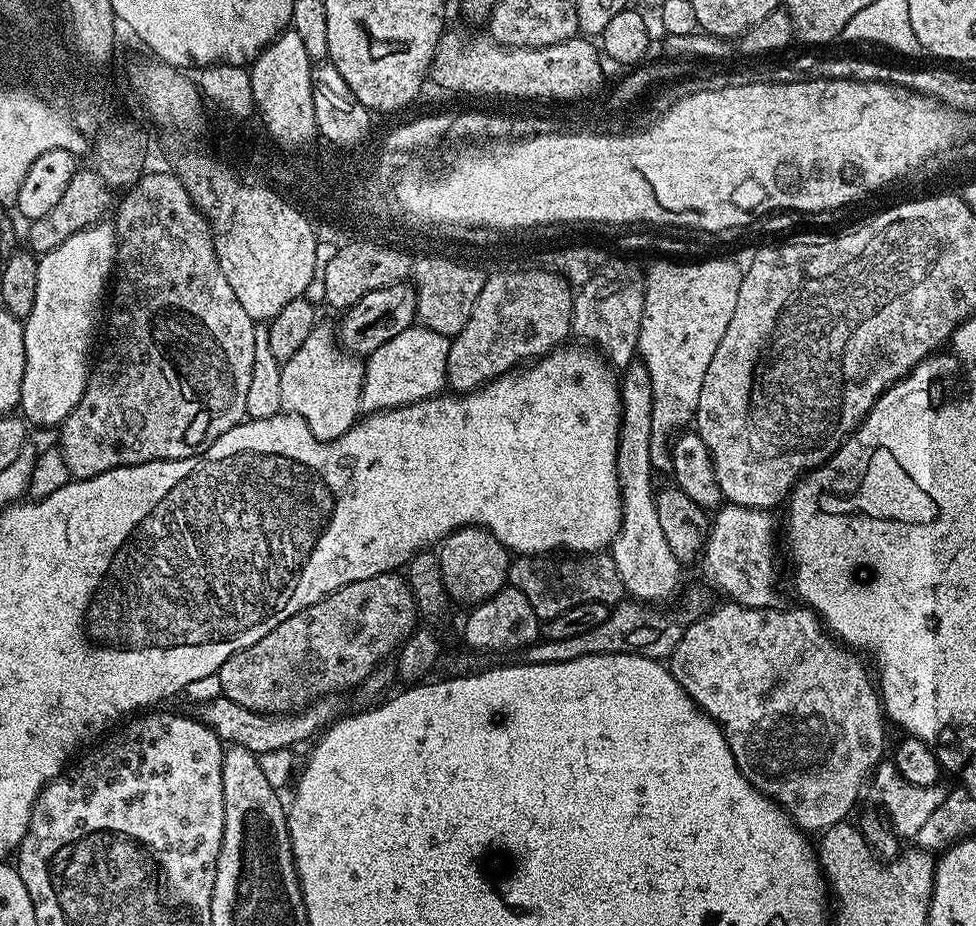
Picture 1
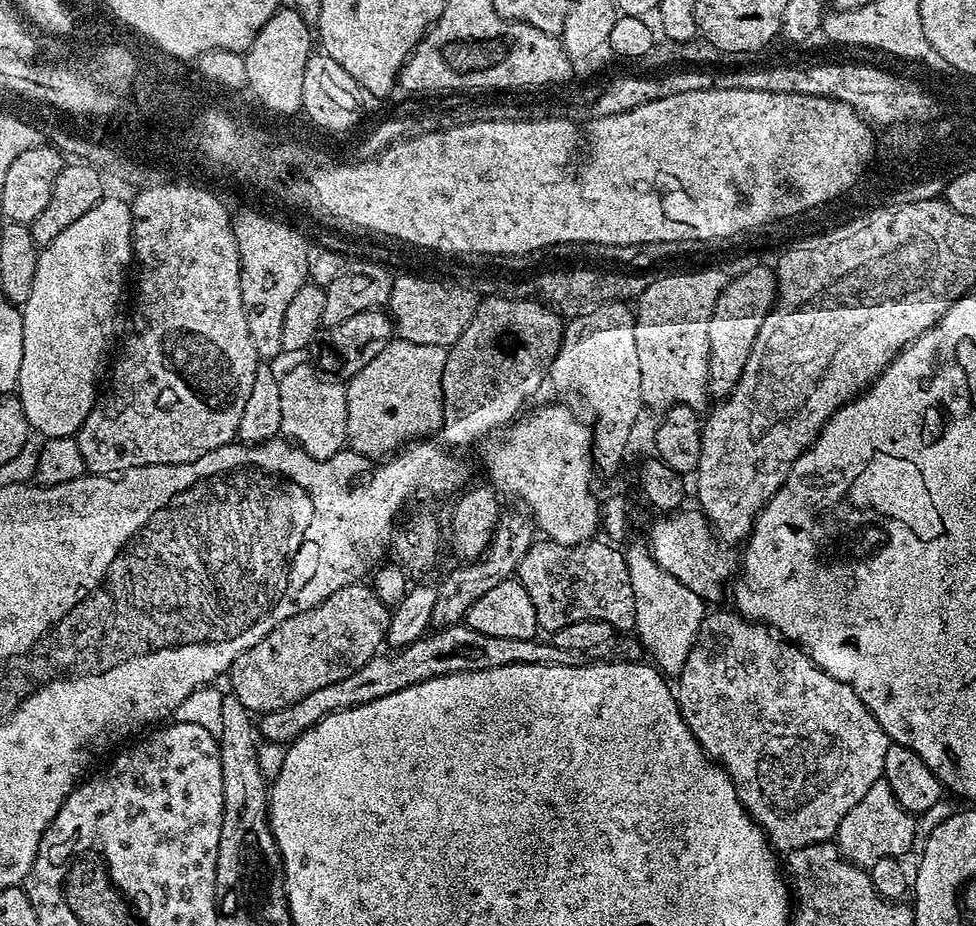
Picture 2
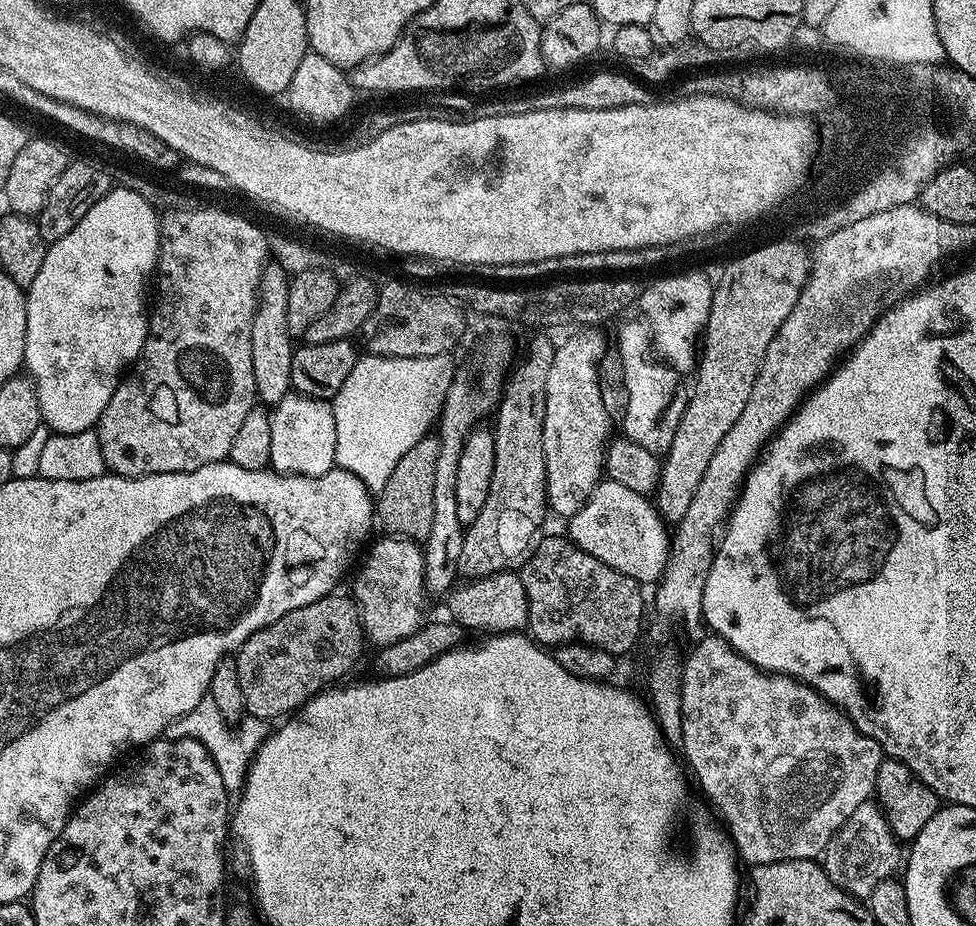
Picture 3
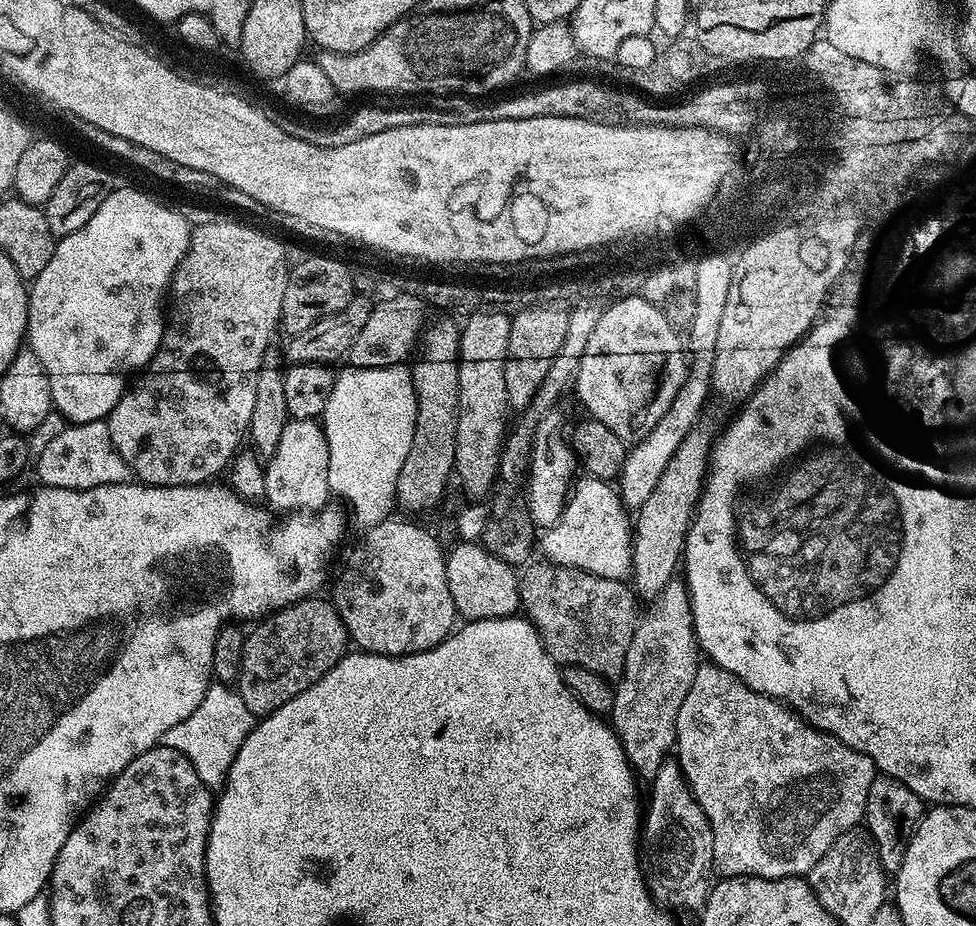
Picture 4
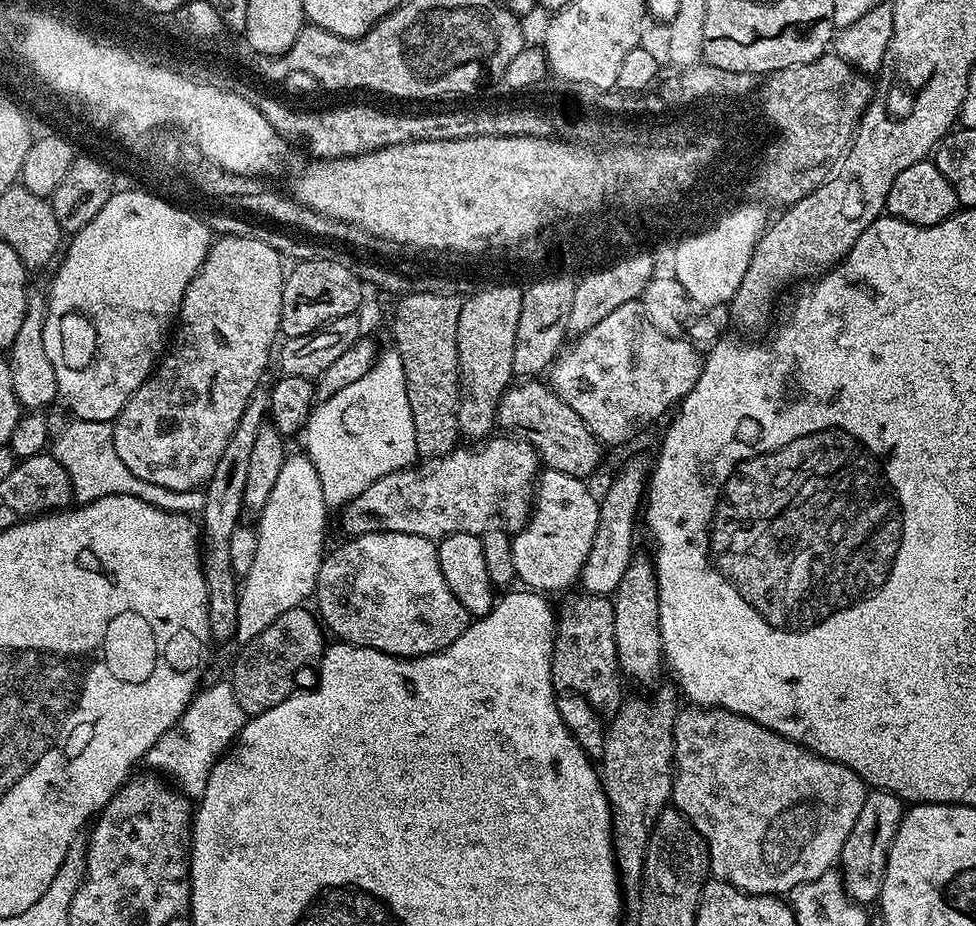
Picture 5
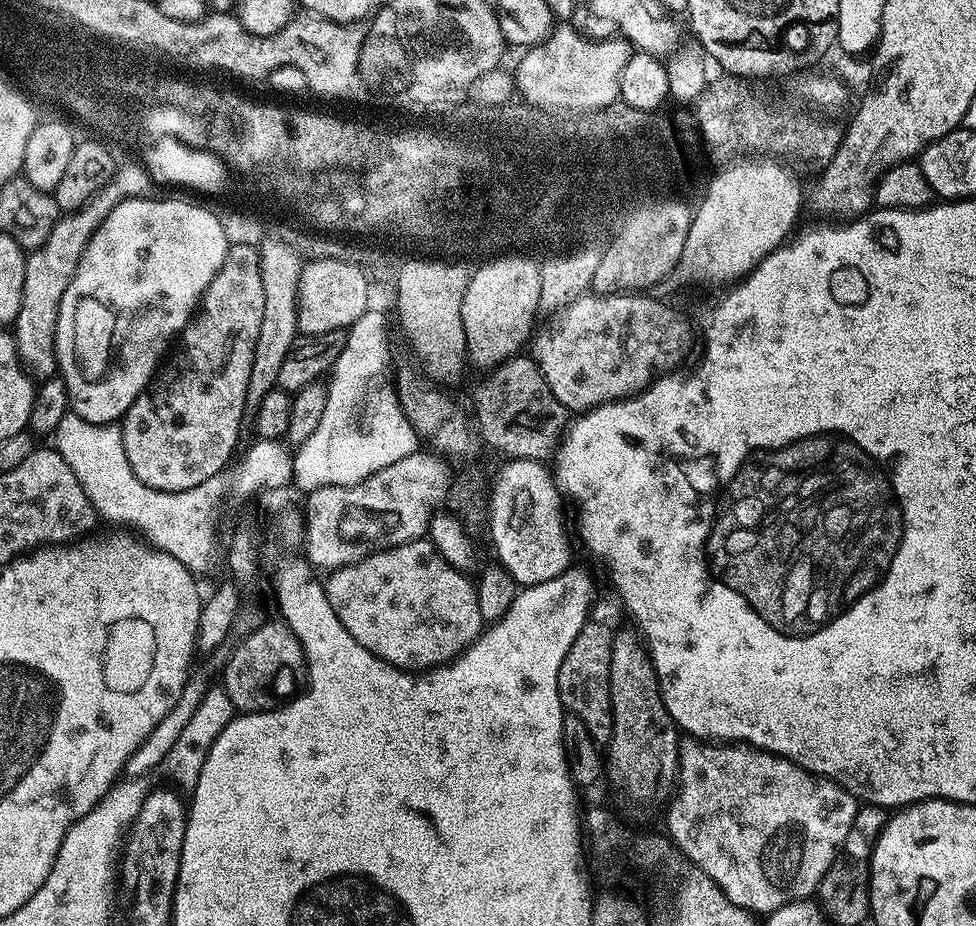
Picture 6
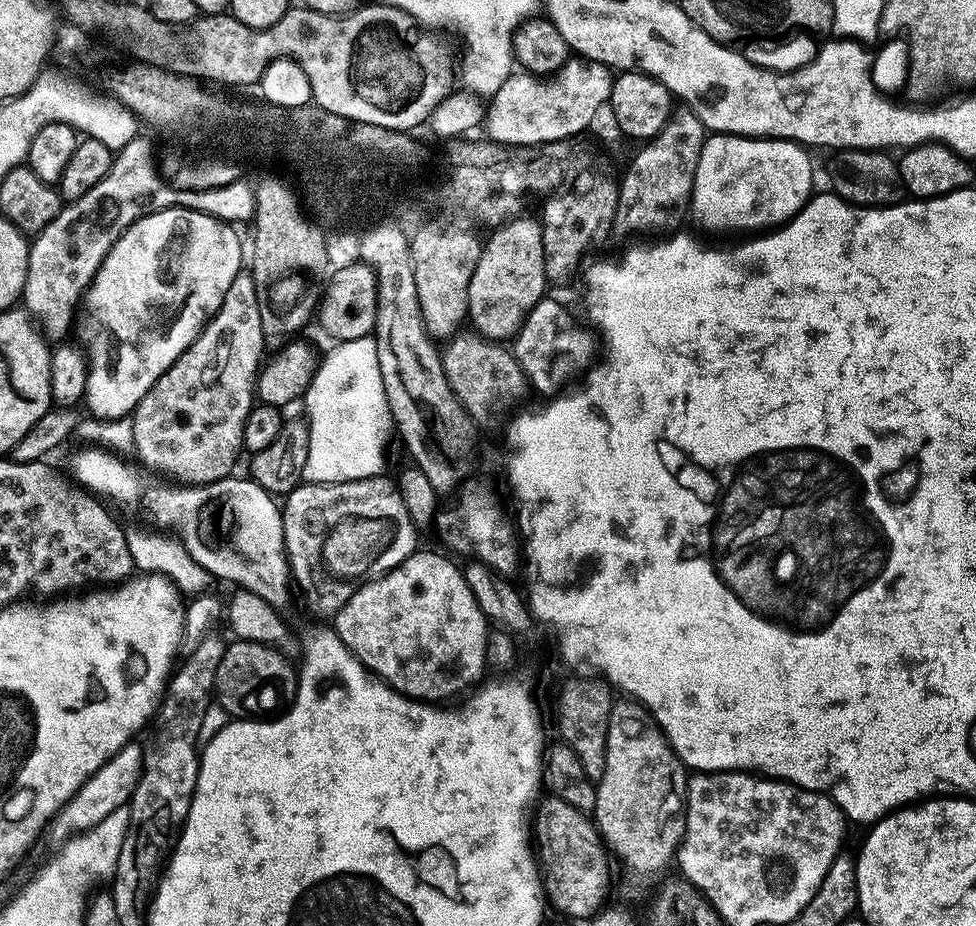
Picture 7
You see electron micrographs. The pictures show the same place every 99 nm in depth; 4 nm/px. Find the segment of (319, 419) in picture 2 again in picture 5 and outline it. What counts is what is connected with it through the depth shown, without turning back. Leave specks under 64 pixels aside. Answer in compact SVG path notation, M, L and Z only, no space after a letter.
M306 454L300 456L289 455L285 457L281 473L266 500L266 505L259 512L256 521L257 546L256 556L250 567L250 572L243 577L239 589L238 622L236 623L235 641L245 644L257 637L266 626L274 622L274 619L290 609L301 607L315 593L318 570L326 555L324 548L324 530L328 520L329 505L325 502L322 493L321 478L318 477L317 468L310 462Z

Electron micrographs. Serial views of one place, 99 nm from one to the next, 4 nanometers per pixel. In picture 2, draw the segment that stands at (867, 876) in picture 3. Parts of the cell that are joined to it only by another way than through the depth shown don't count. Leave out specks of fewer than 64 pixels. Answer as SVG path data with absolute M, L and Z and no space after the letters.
M881 778L870 786L870 790L866 790L866 794L862 794L862 802L844 815L836 828L834 843L845 860L861 866L870 866L878 862L878 858L887 856L904 858L912 843L917 843L917 823L917 817L903 808L898 798L894 798L888 783Z

